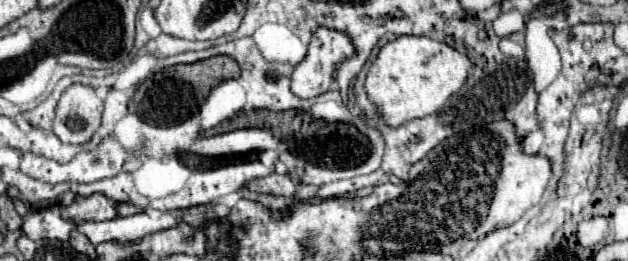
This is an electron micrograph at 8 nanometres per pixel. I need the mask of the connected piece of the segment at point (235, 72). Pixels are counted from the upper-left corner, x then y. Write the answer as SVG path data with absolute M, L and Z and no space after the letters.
M213 56L209 60L201 60L195 64L179 64L169 66L153 76L149 76L133 96L135 112L151 126L173 126L189 120L199 112L203 102L207 100L211 88L229 78L239 78L239 64L231 56Z

